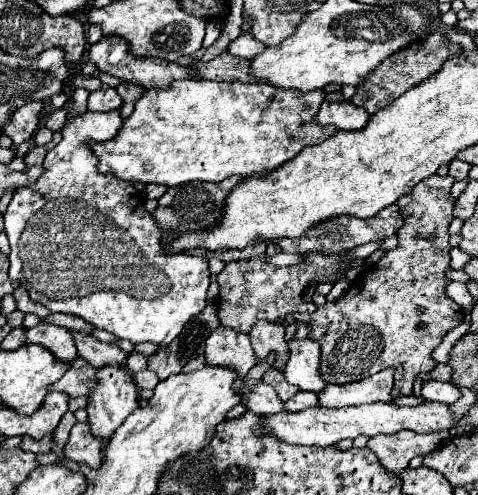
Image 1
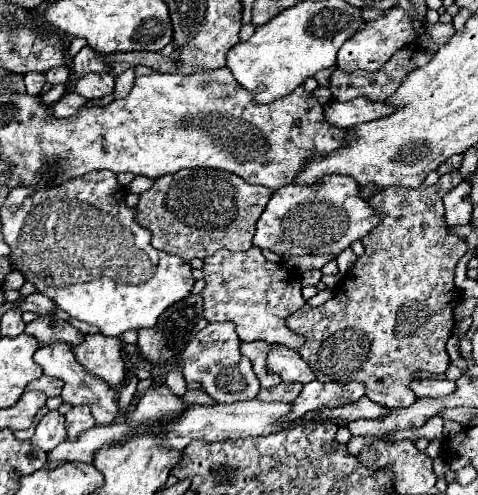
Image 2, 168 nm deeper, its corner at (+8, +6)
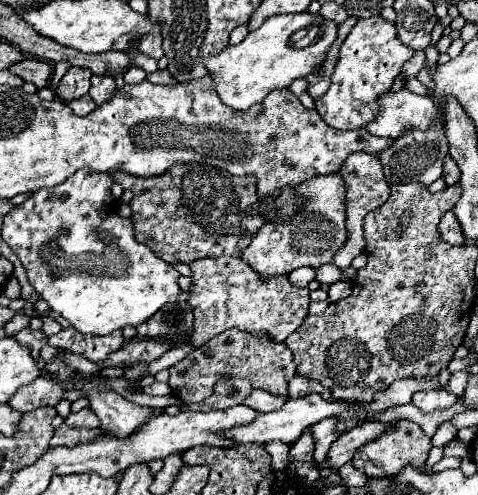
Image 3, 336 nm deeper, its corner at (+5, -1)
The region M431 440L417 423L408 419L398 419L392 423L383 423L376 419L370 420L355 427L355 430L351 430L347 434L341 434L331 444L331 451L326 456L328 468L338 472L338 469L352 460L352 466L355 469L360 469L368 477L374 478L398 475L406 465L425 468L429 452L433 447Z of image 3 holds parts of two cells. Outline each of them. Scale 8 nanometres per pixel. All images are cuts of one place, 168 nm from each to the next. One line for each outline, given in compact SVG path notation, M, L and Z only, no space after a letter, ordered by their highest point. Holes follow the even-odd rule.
M376 419L365 422L355 430L349 431L347 434L341 434L334 443L331 444L331 451L328 452L326 458L328 460L328 468L330 470L341 469L352 460L355 451L359 447L365 446L366 443L376 439L379 435L386 432L390 428L390 423L383 423Z
M408 419L394 420L390 423L390 428L386 432L355 451L352 457L352 466L363 471L368 477L374 478L381 478L385 475L398 475L406 465L425 468L429 452L433 447L431 440L414 421Z

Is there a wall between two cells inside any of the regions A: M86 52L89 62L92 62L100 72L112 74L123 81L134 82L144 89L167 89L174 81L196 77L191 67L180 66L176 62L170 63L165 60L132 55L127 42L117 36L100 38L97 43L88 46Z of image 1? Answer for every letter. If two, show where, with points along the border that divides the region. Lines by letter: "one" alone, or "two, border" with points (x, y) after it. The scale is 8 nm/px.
A: one

